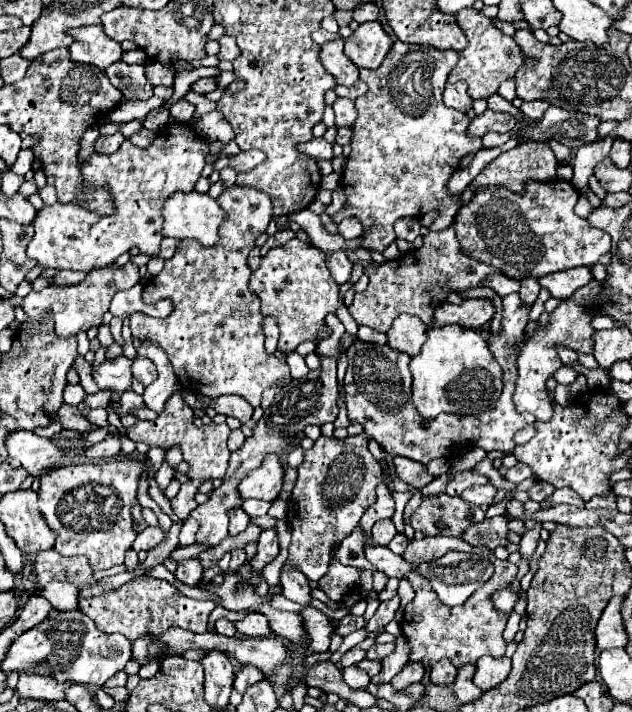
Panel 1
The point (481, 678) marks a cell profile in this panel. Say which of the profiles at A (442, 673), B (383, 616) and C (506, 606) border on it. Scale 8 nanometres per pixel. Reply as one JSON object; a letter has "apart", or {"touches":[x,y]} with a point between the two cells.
{"A":"apart","B":"apart","C":"apart"}

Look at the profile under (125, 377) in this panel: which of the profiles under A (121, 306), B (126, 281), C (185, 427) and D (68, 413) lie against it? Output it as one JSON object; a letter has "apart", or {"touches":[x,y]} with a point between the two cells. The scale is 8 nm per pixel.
{"A":"apart","B":"apart","C":"apart","D":"apart"}

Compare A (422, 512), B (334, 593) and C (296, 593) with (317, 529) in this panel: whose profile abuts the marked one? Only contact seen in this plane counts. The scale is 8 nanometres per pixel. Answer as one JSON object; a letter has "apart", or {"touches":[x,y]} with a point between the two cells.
{"A":"apart","B":{"touches":[327,569]},"C":{"touches":[299,570]}}

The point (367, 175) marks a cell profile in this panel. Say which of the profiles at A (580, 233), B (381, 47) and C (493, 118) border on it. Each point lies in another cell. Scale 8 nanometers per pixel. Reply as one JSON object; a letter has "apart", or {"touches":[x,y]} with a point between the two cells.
{"A":{"touches":[456,213]},"B":{"touches":[381,62]},"C":{"touches":[469,132]}}

